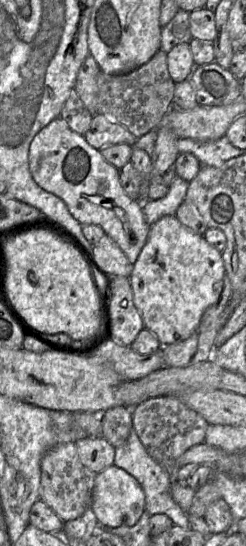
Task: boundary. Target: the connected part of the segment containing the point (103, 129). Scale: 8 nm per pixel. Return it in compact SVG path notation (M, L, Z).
M102 114L94 115L84 138L89 145L98 150L115 144L133 146L137 139L124 126Z

